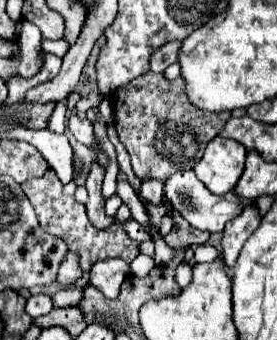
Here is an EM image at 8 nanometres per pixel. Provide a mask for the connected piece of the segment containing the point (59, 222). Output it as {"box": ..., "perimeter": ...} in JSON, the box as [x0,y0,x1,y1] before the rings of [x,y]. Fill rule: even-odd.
{"box":[23,170,139,272],"perimeter":[[[53,170],[43,174],[43,178],[35,178],[31,182],[25,182],[23,192],[31,200],[43,230],[57,236],[57,238],[63,238],[71,250],[79,250],[79,256],[81,256],[79,264],[85,272],[89,272],[91,266],[99,260],[121,258],[125,262],[133,262],[133,258],[139,254],[139,244],[129,240],[129,236],[121,228],[121,224],[111,226],[111,230],[95,230],[91,226],[91,222],[87,222],[85,206],[79,204],[75,198],[63,194],[63,184]]]}

